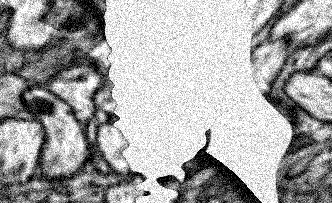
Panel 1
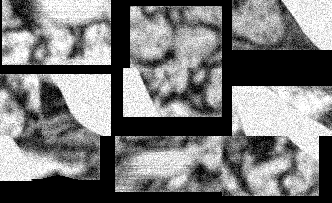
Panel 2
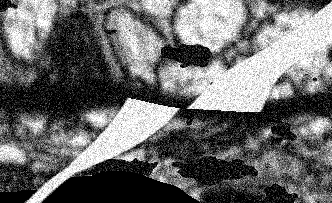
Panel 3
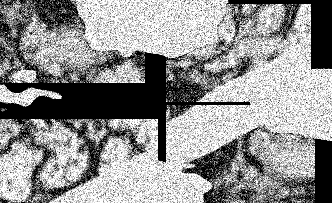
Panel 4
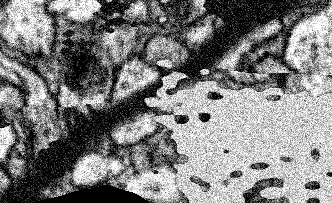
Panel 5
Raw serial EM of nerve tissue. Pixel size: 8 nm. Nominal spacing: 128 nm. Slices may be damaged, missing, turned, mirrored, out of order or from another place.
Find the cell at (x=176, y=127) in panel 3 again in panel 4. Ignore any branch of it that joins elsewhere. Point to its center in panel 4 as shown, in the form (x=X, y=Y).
(x=152, y=126)

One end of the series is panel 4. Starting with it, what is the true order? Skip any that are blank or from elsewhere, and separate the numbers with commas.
4, 5, 2, 1, 3

